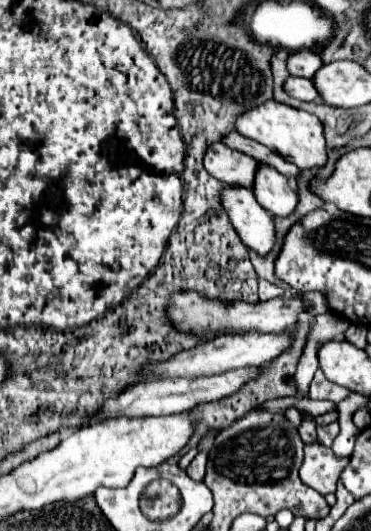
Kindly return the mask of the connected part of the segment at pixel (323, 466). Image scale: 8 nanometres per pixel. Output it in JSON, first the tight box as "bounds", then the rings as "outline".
{"bounds":[300,444,348,496],"outline":[[[308,444],[300,468],[300,480],[326,496],[330,492],[336,492],[336,482],[346,464],[348,458],[338,458],[330,448],[322,444]]]}

